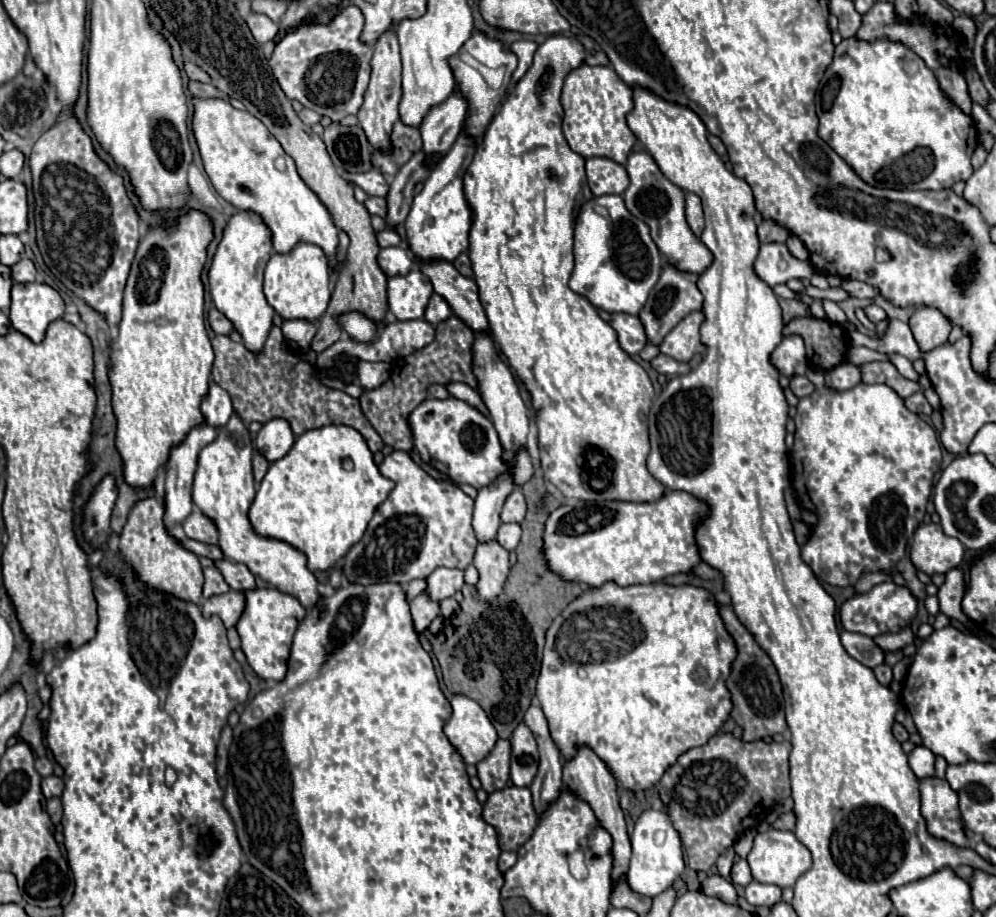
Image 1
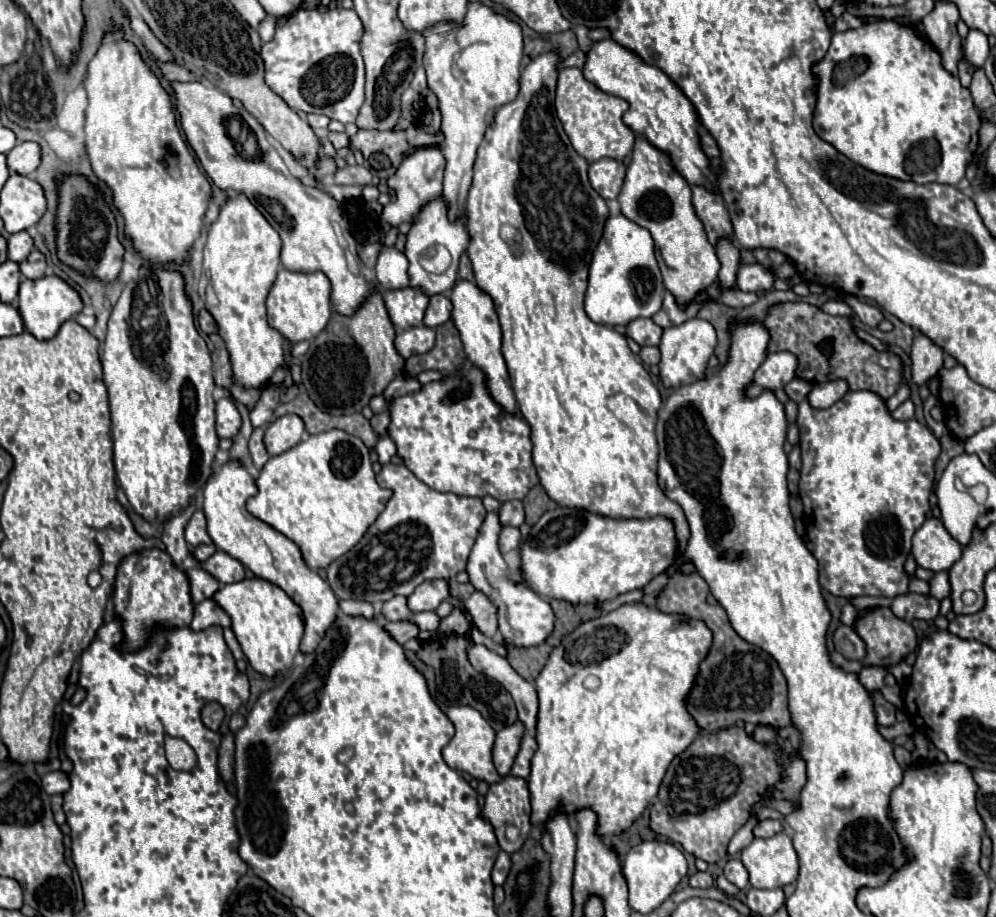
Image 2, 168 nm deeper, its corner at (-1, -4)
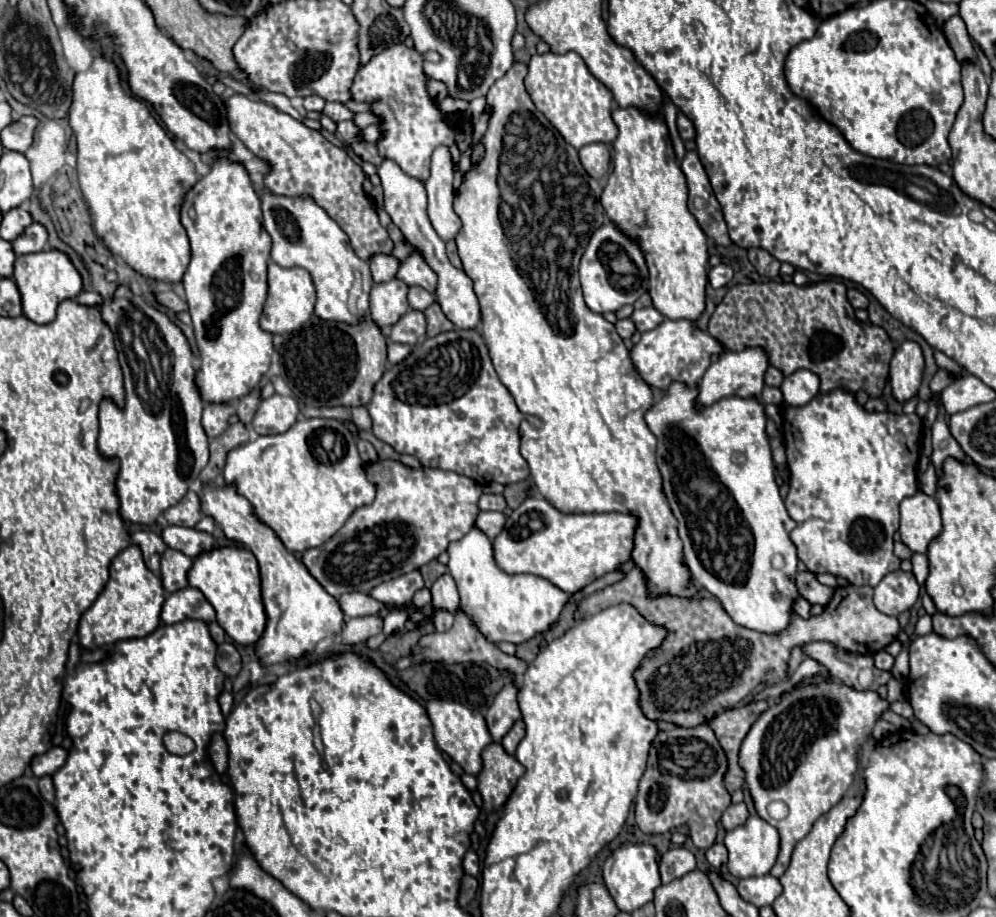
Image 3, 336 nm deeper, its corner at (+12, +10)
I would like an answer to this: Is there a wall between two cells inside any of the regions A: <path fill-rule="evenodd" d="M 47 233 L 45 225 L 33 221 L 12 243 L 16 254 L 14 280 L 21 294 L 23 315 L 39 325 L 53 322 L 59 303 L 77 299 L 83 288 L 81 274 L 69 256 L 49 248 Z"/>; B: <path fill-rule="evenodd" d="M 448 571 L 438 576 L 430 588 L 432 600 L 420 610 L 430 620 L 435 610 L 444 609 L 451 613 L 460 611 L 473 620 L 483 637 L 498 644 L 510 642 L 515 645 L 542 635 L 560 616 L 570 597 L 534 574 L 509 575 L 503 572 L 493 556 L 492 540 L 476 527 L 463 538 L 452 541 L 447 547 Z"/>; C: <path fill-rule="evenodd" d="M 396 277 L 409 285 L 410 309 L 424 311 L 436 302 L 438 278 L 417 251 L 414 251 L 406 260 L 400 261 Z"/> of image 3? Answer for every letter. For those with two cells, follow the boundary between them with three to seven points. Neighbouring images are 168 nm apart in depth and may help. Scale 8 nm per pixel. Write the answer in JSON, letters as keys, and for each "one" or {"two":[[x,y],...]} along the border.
{"A":{"two":[[48,248],[32,252],[16,256]]},"B":{"two":[[449,571],[458,593],[458,610]]},"C":{"two":[[409,286],[413,284],[421,285],[435,295]]}}

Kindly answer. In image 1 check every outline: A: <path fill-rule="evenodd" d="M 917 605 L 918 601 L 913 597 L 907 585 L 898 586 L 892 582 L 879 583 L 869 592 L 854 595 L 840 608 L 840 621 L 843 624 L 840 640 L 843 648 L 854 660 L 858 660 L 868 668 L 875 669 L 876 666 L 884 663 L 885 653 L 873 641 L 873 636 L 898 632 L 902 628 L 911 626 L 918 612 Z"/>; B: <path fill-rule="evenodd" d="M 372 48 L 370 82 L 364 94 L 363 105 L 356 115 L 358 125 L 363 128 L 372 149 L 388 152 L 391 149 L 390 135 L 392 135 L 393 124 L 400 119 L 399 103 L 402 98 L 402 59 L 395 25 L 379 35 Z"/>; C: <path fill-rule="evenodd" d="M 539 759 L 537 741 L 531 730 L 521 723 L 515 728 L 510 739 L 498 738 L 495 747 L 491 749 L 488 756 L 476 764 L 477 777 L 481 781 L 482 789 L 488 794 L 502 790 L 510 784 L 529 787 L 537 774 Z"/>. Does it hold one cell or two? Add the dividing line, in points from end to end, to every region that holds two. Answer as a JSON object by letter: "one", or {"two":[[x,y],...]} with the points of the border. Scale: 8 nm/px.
{"A":{"two":[[843,630],[847,629],[872,636]]},"B":"one","C":{"two":[[510,739],[509,781],[511,783]]}}

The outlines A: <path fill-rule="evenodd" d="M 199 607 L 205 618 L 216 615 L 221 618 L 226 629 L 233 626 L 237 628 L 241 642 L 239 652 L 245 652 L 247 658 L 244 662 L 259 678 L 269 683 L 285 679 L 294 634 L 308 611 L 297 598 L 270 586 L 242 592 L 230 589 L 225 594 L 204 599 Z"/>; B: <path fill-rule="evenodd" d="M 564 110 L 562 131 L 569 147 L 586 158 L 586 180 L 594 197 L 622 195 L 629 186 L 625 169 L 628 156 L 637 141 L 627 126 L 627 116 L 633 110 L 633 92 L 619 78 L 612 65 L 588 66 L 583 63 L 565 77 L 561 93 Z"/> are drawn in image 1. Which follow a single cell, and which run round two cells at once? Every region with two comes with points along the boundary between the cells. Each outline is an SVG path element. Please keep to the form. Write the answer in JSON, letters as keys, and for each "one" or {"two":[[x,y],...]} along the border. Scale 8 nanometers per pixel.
{"A":{"two":[[242,592],[244,607],[235,626]]},"B":{"two":[[586,158],[593,156],[608,157],[624,165]]}}

